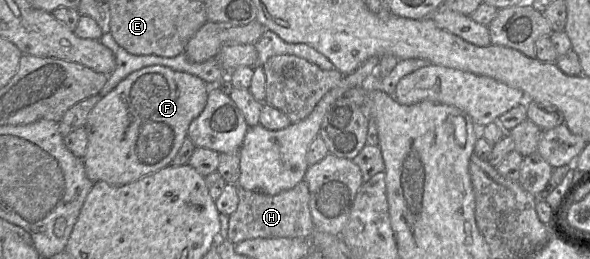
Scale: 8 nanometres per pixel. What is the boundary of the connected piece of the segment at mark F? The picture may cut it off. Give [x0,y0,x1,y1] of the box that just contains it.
[83,65,210,186]

